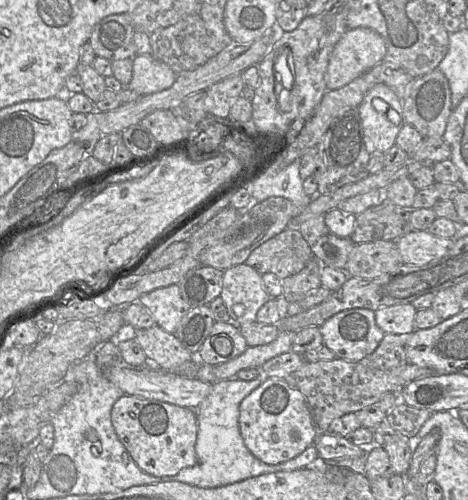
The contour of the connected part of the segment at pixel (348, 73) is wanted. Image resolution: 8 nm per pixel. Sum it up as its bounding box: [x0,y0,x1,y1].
[327,27,386,89]

